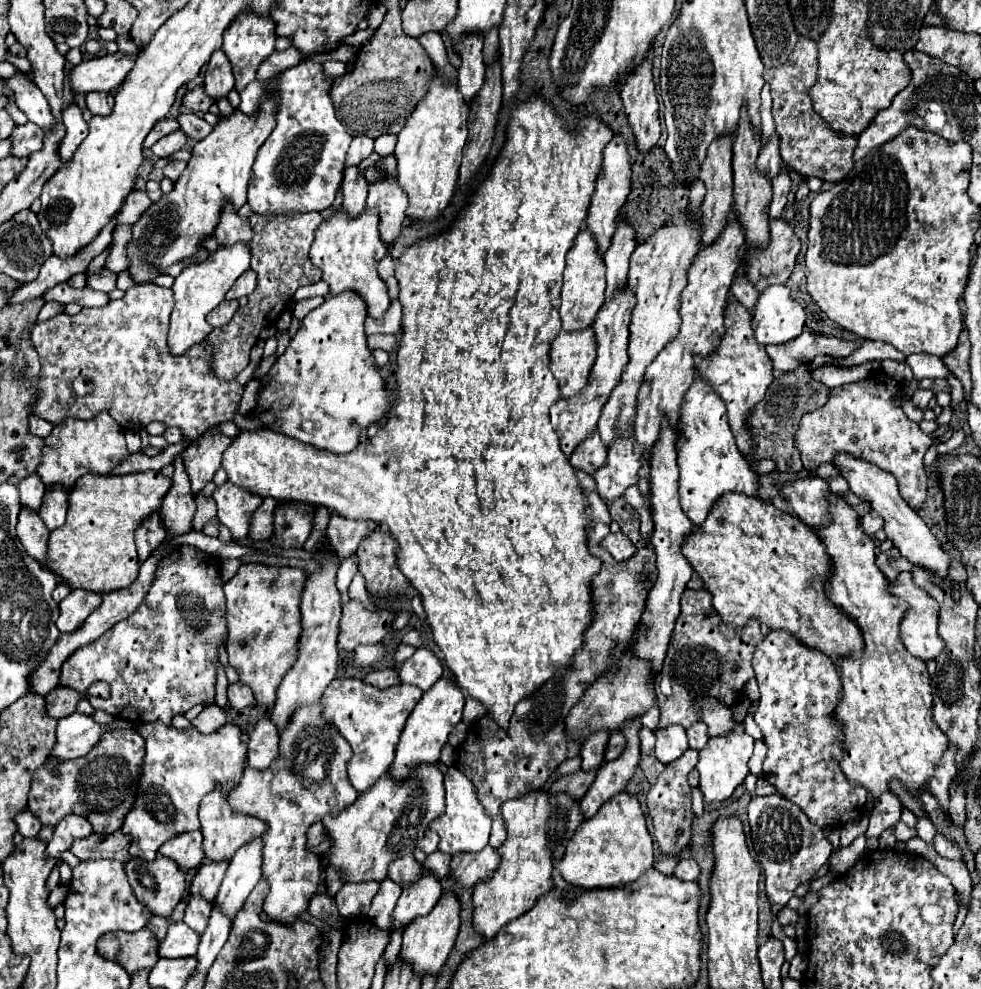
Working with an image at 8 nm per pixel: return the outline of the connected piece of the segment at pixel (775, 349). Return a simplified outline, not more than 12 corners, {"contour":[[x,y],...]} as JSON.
{"contour":[[812,334],[766,346],[774,368],[792,372],[818,354],[847,357],[854,341]]}

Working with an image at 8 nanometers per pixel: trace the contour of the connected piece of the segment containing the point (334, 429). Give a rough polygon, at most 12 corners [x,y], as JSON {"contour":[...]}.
{"contour":[[328,296],[258,378],[262,426],[334,454],[390,410],[366,304]]}

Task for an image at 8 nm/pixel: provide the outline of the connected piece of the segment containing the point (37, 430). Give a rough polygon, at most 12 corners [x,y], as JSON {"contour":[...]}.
{"contour":[[30,416],[30,430],[46,438],[54,426],[38,416]]}

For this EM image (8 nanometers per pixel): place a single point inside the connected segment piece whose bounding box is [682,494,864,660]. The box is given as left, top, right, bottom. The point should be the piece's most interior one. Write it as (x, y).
(759, 563)

